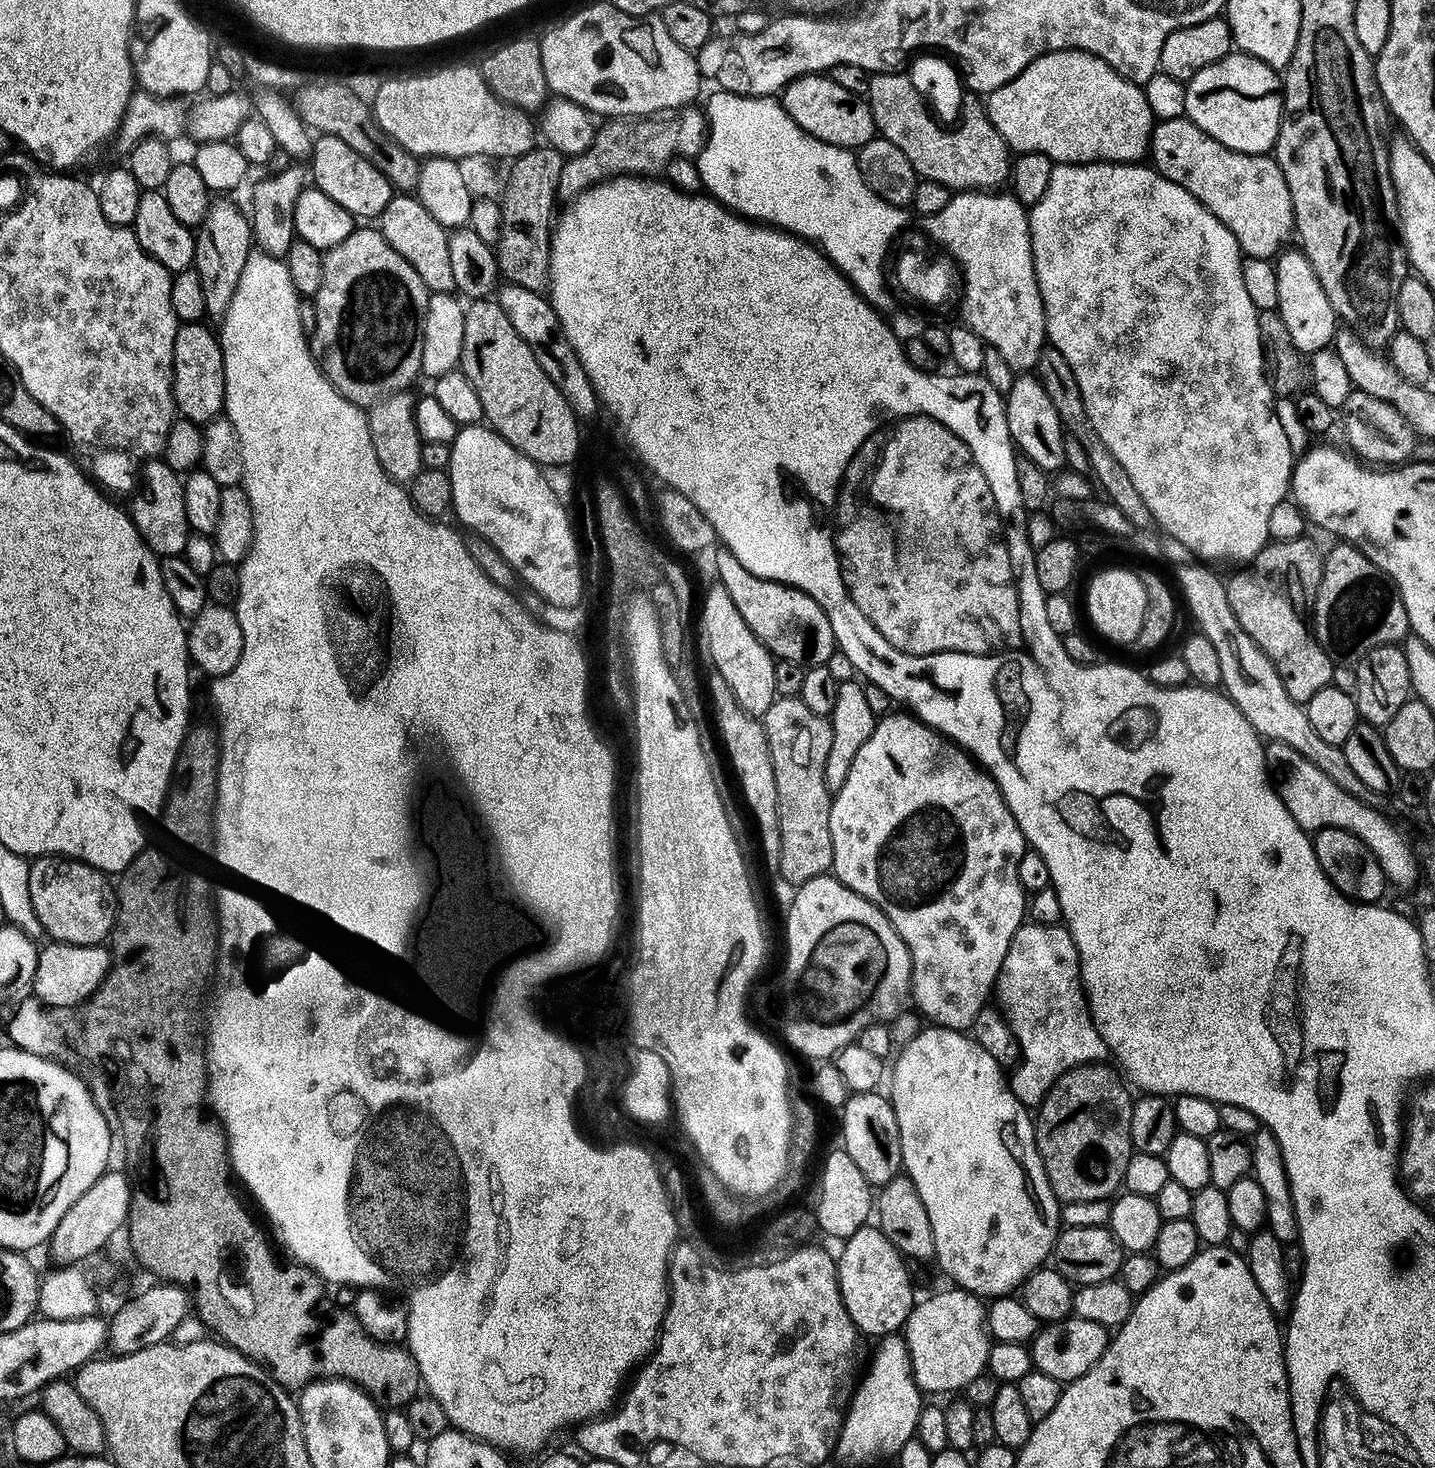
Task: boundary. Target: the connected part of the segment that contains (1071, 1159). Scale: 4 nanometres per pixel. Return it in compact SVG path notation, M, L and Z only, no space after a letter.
M1104 1062L1079 1064L1062 1074L1040 1101L1040 1113L1034 1116L1036 1149L1044 1163L1052 1193L1064 1204L1107 1201L1117 1191L1115 1188L1123 1185L1126 1166L1134 1151L1134 1099L1121 1073L1106 1065Z

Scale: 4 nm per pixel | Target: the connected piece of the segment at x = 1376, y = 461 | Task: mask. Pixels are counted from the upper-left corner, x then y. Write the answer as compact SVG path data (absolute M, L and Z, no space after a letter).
M1353 390L1348 395L1348 401L1344 403L1342 415L1344 415L1344 436L1348 439L1349 444L1347 444L1347 447L1361 461L1372 466L1400 466L1413 459L1418 443L1418 435L1411 428L1410 422L1389 402L1384 402L1379 398L1371 397L1370 394Z

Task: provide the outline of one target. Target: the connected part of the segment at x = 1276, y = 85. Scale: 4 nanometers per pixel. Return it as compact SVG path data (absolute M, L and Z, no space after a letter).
M1233 50L1218 62L1198 70L1198 74L1194 74L1194 78L1186 81L1183 115L1202 130L1206 130L1206 134L1210 134L1210 138L1218 138L1218 142L1222 142L1222 146L1230 146L1230 150L1238 150L1242 154L1262 156L1275 149L1280 129L1280 116L1283 112L1284 94L1281 73L1266 62L1248 56L1239 50Z

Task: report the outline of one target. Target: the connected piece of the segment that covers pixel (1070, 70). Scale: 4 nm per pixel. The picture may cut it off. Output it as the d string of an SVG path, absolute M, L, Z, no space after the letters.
M1063 48L1057 52L1045 52L1044 55L1034 58L1034 62L1030 62L1030 66L1026 66L1026 70L1022 70L1022 74L1018 74L1014 80L998 86L998 90L987 93L986 111L994 130L998 130L998 134L1002 134L1009 149L1016 154L1022 152L1046 154L1056 164L1135 164L1143 161L1143 156L1145 159L1150 152L1154 115L1150 102L1147 101L1145 89L1115 72L1102 58L1089 52L1081 52L1078 48Z

